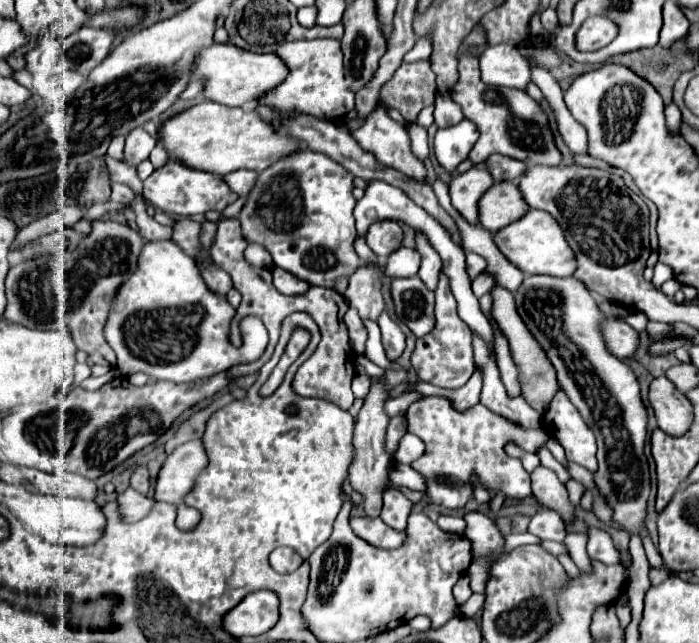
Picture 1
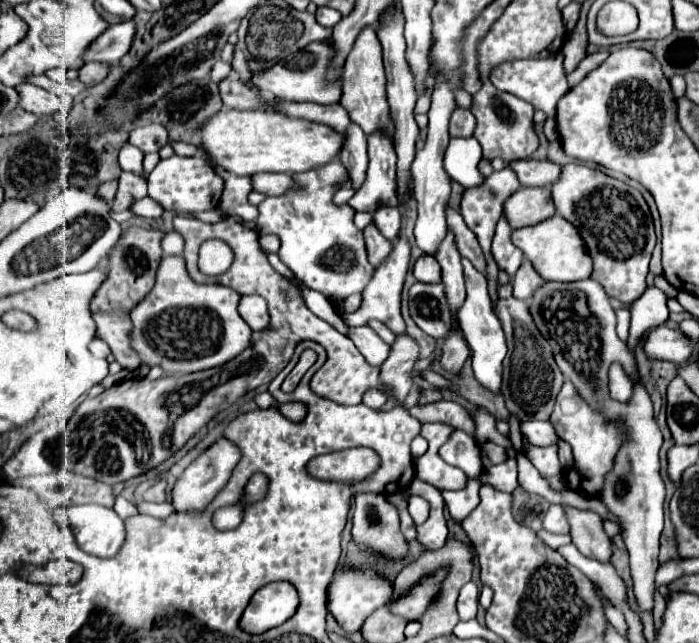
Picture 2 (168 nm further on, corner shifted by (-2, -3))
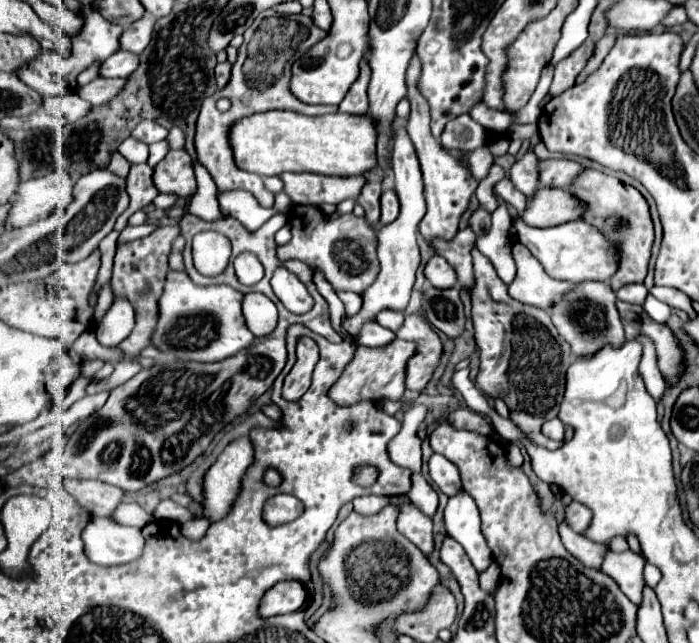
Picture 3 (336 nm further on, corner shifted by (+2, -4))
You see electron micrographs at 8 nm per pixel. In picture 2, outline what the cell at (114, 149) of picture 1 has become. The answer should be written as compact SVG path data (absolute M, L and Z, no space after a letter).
M129 142L123 144L123 148L119 152L119 166L121 166L121 170L125 170L125 172L137 172L141 176L143 174L141 160L143 160L143 152L139 148L131 146Z

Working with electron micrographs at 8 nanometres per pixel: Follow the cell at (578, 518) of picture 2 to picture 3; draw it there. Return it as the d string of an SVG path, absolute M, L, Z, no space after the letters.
M609 551L605 555L601 571L613 577L621 585L621 591L635 605L641 605L641 593L647 585L643 577L643 567L645 567L645 559L641 555L635 555L633 551L625 551L619 555Z

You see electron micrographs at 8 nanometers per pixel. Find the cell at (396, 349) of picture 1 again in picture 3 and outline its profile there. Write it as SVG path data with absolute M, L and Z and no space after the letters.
M395 121L393 123L393 157L391 157L391 163L393 163L393 171L395 171L395 191L399 195L399 203L401 203L401 213L399 217L381 227L377 237L379 237L379 247L377 247L377 253L379 253L379 261L381 261L381 273L379 277L375 279L375 283L371 287L367 287L363 291L363 309L351 317L351 319L345 319L343 327L345 331L355 339L359 335L359 329L365 321L371 321L375 319L375 315L383 309L397 309L397 311L403 311L409 303L409 297L411 297L411 289L413 289L413 283L415 283L415 273L417 273L417 267L421 263L421 257L419 257L419 247L417 247L417 233L419 233L419 223L425 215L425 195L423 195L423 181L421 181L421 169L419 169L419 161L417 161L417 155L415 155L415 147L403 127L403 121Z

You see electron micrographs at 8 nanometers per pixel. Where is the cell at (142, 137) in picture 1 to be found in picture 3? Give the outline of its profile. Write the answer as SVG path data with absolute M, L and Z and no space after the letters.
M149 119L149 121L141 121L135 129L133 129L133 137L137 137L139 141L143 141L143 143L147 143L147 145L151 145L151 143L157 143L157 141L161 141L163 137L167 137L167 129L165 127L161 127L157 121L153 121L153 119Z

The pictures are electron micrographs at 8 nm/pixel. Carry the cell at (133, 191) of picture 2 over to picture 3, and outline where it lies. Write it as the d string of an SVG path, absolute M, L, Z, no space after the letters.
M147 163L141 165L133 165L127 177L127 193L131 197L129 207L119 215L117 223L115 223L115 231L123 231L127 227L129 217L143 209L145 205L149 205L153 201L153 197L157 197L157 187L153 185L153 167L149 167Z

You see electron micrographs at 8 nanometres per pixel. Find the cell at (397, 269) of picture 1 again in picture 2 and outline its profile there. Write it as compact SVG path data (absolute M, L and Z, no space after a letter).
M419 256L413 264L413 276L419 282L439 282L441 280L441 266L433 256Z

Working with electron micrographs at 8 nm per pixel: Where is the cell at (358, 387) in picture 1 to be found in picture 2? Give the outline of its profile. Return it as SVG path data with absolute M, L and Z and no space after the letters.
M369 388L369 390L363 394L363 404L369 406L369 408L375 408L375 410L377 410L377 408L381 408L385 402L387 402L387 398L381 396L381 392L375 390L375 388Z

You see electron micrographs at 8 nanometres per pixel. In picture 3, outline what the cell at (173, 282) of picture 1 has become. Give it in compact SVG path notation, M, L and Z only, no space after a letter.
M169 271L165 291L159 301L159 323L153 333L153 345L165 353L175 353L185 361L223 361L249 347L253 333L247 329L241 313L243 293L231 285L195 285L185 271Z

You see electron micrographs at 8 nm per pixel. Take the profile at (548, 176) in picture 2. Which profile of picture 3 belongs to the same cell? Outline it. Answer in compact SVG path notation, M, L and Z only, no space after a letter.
M569 159L539 161L539 179L543 187L569 189L581 171L583 167L577 161L569 161Z

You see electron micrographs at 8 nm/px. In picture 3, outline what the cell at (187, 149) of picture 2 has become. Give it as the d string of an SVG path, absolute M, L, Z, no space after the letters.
M195 163L195 177L197 177L197 193L191 197L189 213L205 219L205 221L217 221L223 217L219 203L217 203L217 187L207 173L207 169L199 163Z

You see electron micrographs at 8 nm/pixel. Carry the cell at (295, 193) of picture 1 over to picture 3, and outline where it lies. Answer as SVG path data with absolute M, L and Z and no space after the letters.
M297 205L291 215L293 223L293 239L287 245L277 249L279 259L299 259L307 263L311 269L319 267L327 281L335 287L335 291L355 291L363 293L379 273L377 261L377 229L373 229L365 217L355 217L353 213L343 215L335 221L327 221L319 207L311 205Z

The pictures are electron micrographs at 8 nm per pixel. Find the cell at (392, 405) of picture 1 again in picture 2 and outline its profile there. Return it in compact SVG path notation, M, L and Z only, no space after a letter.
M453 400L417 404L413 408L407 408L407 412L421 422L443 422L443 424L451 424L463 432L469 432L469 434L473 430L467 410L459 402L453 402Z

